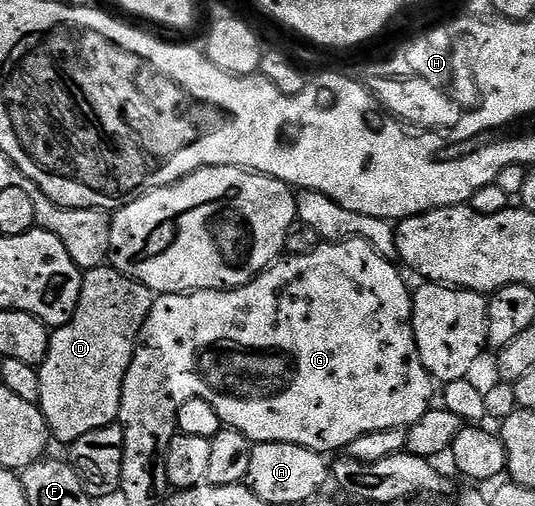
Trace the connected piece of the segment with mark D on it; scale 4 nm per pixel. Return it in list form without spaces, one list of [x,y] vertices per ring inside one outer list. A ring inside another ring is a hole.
[[[102,266],[99,268],[90,268],[81,277],[81,297],[75,306],[75,314],[68,320],[66,324],[60,325],[50,335],[49,349],[47,350],[47,358],[39,365],[41,373],[41,402],[40,409],[45,415],[46,422],[49,423],[49,431],[54,441],[62,440],[65,446],[74,444],[79,438],[83,438],[83,434],[91,434],[91,430],[99,430],[107,427],[108,424],[114,423],[121,415],[121,395],[123,394],[123,378],[127,374],[127,370],[131,366],[131,358],[133,351],[137,348],[137,339],[143,330],[143,322],[147,322],[149,311],[153,305],[155,293],[147,286],[143,286],[138,280],[131,279],[130,276],[124,276],[122,272],[117,272],[111,266]]]

